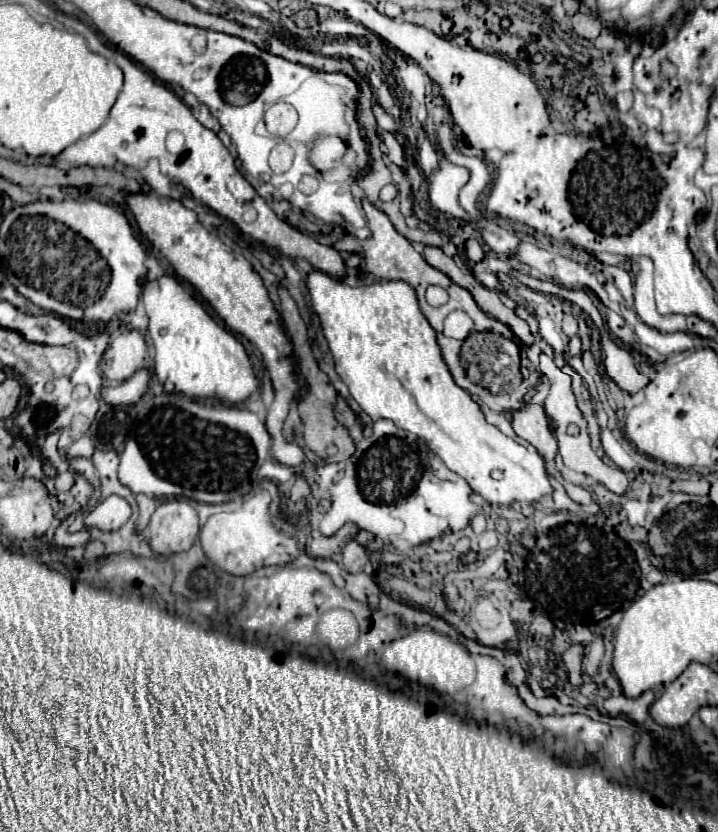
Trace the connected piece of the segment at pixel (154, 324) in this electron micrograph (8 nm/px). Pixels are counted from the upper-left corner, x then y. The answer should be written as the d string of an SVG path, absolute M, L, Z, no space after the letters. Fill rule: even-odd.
M172 275L146 281L142 301L150 317L148 333L156 347L154 373L164 391L212 397L238 405L258 389L258 377L244 345L220 327Z

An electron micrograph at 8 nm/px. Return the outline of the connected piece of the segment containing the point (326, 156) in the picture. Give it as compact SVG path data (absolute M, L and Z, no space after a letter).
M320 135L316 137L310 149L310 163L320 171L326 173L336 167L336 163L346 155L348 145L340 135Z

